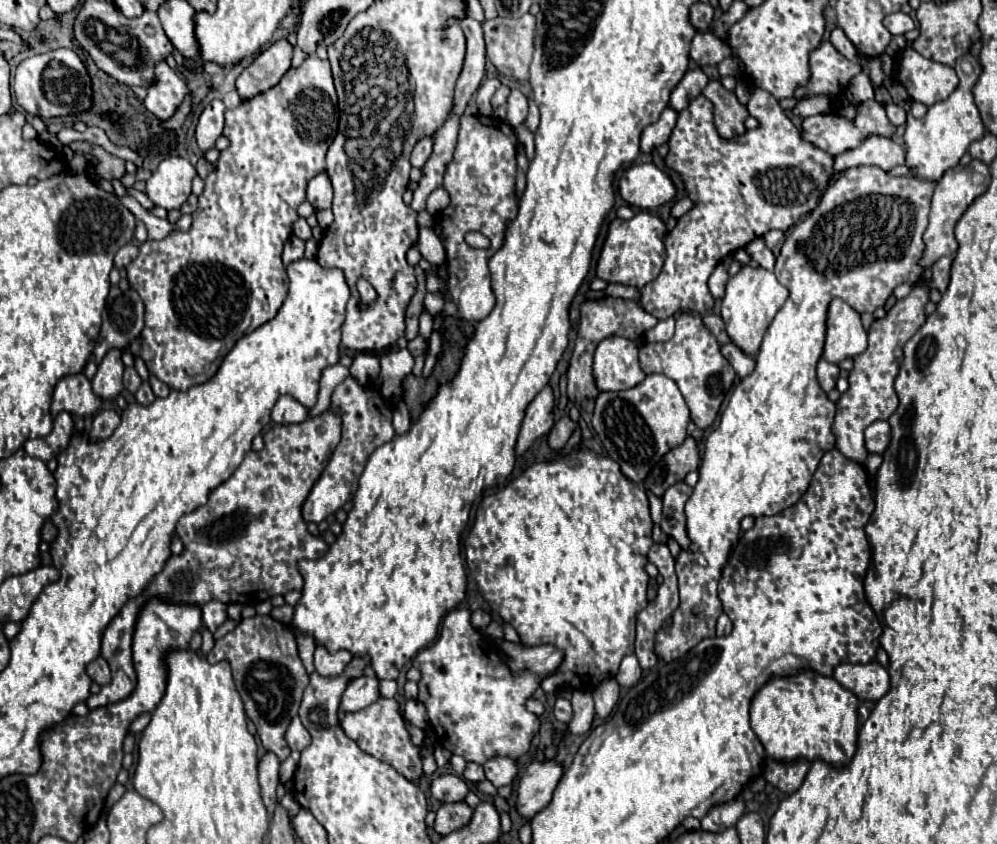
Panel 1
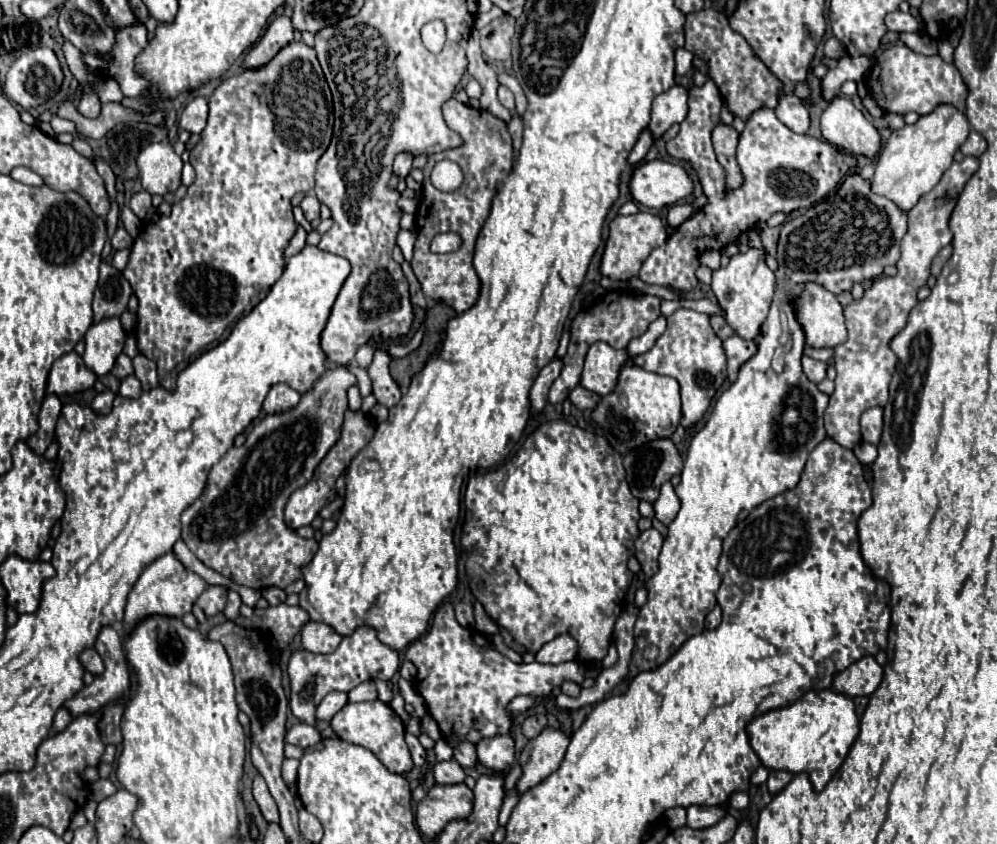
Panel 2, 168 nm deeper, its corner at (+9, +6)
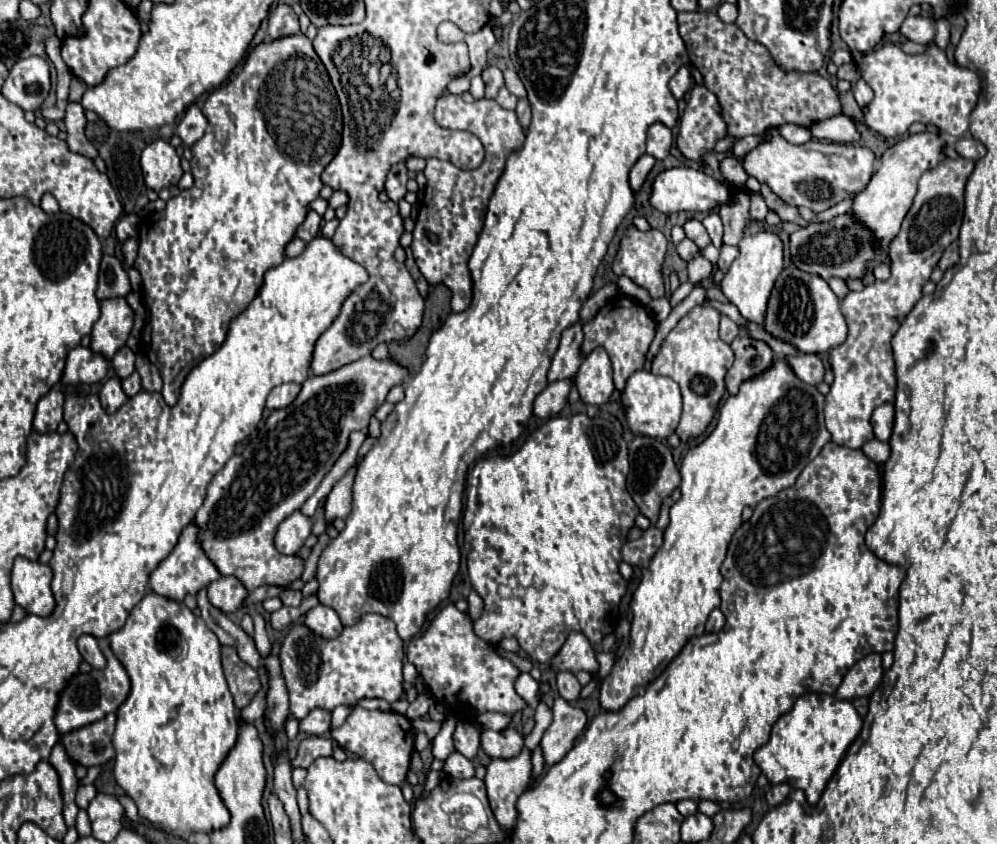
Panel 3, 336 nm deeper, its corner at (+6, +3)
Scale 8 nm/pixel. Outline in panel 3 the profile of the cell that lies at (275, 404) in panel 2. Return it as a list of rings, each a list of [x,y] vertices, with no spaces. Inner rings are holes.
[[[283,383],[279,387],[275,387],[269,397],[267,397],[267,409],[283,409],[287,405],[291,405],[295,401],[295,397],[299,395],[301,385],[297,383]]]

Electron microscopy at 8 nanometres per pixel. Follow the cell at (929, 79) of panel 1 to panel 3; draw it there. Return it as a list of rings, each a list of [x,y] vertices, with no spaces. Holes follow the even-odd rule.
[[[887,43],[881,49],[863,55],[861,77],[875,91],[863,121],[883,137],[903,135],[915,121],[925,125],[931,123],[941,133],[959,137],[969,129],[969,113],[981,91],[981,79],[977,73],[951,63],[945,51],[935,43],[929,43],[927,51],[921,55],[907,55],[901,47]]]

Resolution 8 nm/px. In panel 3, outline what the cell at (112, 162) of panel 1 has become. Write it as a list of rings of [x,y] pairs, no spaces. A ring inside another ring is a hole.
[[[73,77],[70,84],[69,102],[80,102],[87,88],[87,85],[81,79]]]

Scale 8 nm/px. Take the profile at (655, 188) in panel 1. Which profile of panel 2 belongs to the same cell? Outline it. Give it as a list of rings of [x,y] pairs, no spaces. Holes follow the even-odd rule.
[[[652,160],[638,166],[630,182],[634,200],[656,210],[688,198],[692,190],[694,182],[688,172],[682,166],[664,160]]]

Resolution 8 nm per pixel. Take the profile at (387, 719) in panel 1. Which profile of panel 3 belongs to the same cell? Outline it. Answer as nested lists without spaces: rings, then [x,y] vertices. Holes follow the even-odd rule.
[[[357,705],[341,727],[331,729],[331,737],[345,751],[351,751],[351,753],[363,757],[365,761],[369,761],[385,783],[401,785],[407,777],[411,753],[415,749],[413,747],[415,737],[411,737],[411,731],[413,731],[413,725],[405,715],[399,715],[395,711],[369,711],[369,709],[363,709]]]

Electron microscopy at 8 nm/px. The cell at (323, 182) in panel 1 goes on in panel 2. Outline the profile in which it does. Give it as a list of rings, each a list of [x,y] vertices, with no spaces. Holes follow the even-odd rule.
[[[306,196],[304,200],[302,200],[302,210],[304,210],[304,216],[306,216],[306,220],[308,222],[312,222],[312,220],[316,220],[316,218],[320,218],[320,202],[318,202],[318,198],[316,196]]]

